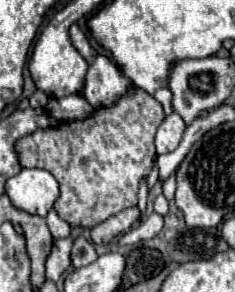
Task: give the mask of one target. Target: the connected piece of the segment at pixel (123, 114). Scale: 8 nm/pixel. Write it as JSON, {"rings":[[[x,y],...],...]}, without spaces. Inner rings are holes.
{"rings":[[[130,90],[114,106],[96,110],[86,120],[62,122],[56,128],[38,130],[18,142],[18,154],[24,168],[44,168],[60,184],[60,198],[54,208],[70,226],[88,226],[136,206],[140,180],[150,174],[154,150],[154,134],[164,112],[160,102],[150,94]]]}

